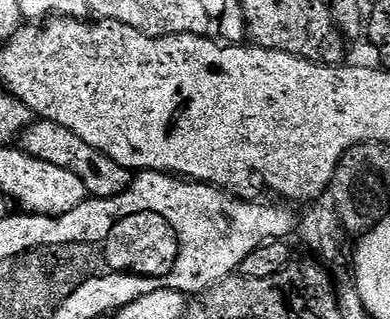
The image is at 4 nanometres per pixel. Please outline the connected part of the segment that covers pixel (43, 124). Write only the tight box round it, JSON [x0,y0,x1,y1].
[23,120,134,198]

